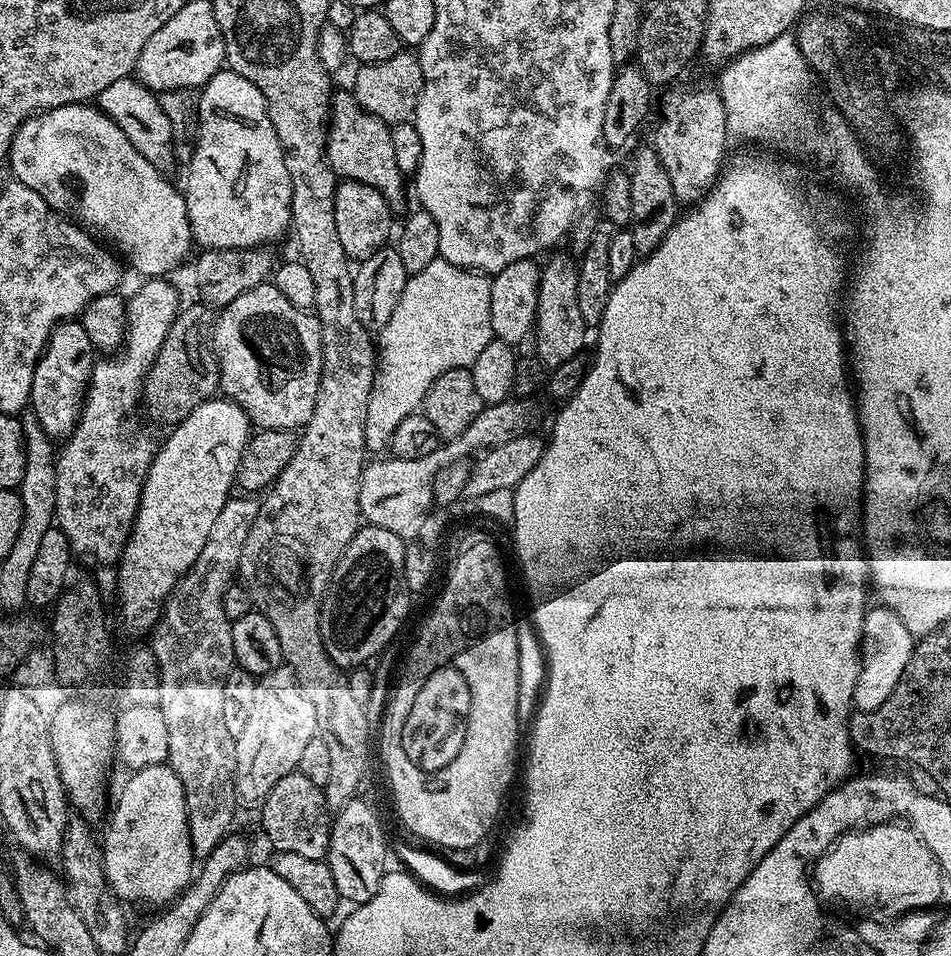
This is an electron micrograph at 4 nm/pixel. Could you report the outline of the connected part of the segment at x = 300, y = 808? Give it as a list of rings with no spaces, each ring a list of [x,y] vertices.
[[[291,772],[286,774],[286,778],[281,778],[278,786],[274,786],[274,790],[270,790],[270,794],[264,799],[259,812],[260,828],[268,836],[275,851],[299,854],[301,858],[315,860],[327,857],[333,817],[323,788],[314,786],[314,782],[310,782],[310,778],[306,778],[301,772]]]

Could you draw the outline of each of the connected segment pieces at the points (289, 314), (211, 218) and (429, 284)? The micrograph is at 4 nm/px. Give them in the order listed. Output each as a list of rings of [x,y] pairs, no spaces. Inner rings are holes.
[[[265,282],[254,286],[254,290],[246,290],[246,294],[238,294],[234,302],[223,305],[219,309],[218,317],[214,322],[214,333],[212,345],[216,349],[216,357],[220,363],[220,387],[223,395],[240,407],[248,416],[249,421],[257,429],[266,428],[286,428],[289,430],[303,429],[307,424],[310,414],[314,414],[314,402],[318,398],[318,386],[320,385],[320,375],[322,374],[322,334],[320,333],[320,322],[311,311],[294,306],[282,290],[276,288],[275,283]]]
[[[221,70],[199,89],[198,95],[198,131],[192,158],[186,164],[188,188],[183,189],[193,241],[204,250],[271,245],[271,240],[278,239],[284,231],[287,233],[292,223],[292,183],[262,90],[234,71]]]
[[[439,258],[430,262],[426,270],[409,275],[402,298],[398,298],[398,306],[394,306],[394,314],[390,314],[390,322],[386,322],[386,326],[378,333],[376,381],[366,414],[364,447],[369,453],[383,453],[380,451],[383,448],[385,451],[391,445],[394,430],[398,430],[402,418],[413,415],[423,405],[438,374],[446,374],[446,370],[455,368],[471,369],[474,358],[478,358],[478,354],[482,354],[482,350],[486,350],[488,343],[494,339],[490,326],[491,285],[487,275],[473,272],[471,268],[459,268]]]

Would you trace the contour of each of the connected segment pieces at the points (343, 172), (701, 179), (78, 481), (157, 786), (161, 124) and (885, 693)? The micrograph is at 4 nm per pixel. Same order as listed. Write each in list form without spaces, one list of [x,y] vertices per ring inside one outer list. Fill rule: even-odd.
[[[337,91],[332,97],[328,141],[324,153],[328,156],[328,165],[333,168],[340,180],[353,180],[366,186],[374,186],[374,190],[378,190],[378,194],[386,198],[393,213],[400,214],[404,208],[406,173],[394,159],[392,128],[382,123],[374,114],[367,112],[351,91]]]
[[[669,87],[664,92],[664,121],[656,132],[654,147],[662,166],[666,166],[666,174],[670,174],[670,186],[674,186],[677,201],[692,206],[705,199],[720,179],[726,167],[724,151],[730,133],[724,103],[715,87],[678,87]]]
[[[148,278],[143,281],[144,285],[137,290],[131,297],[127,297],[126,303],[128,306],[128,331],[124,333],[124,343],[122,351],[119,354],[108,354],[103,358],[97,359],[92,366],[92,377],[88,383],[88,393],[84,396],[84,405],[80,411],[78,422],[74,426],[74,430],[68,439],[59,445],[56,453],[56,518],[54,521],[55,527],[60,529],[62,534],[66,534],[68,545],[72,547],[73,557],[84,560],[89,560],[92,564],[112,564],[115,565],[119,561],[120,556],[124,553],[126,542],[132,533],[132,527],[136,521],[136,515],[140,509],[140,495],[142,494],[142,486],[146,482],[146,474],[150,470],[152,460],[156,456],[158,447],[158,436],[147,428],[149,425],[136,413],[136,407],[141,407],[142,393],[144,391],[144,379],[150,370],[150,366],[156,358],[158,358],[158,350],[162,350],[162,342],[166,342],[166,334],[170,330],[170,326],[174,322],[174,318],[182,310],[180,304],[180,296],[176,293],[176,288],[171,284],[171,279],[168,278]]]
[[[167,763],[137,768],[129,776],[116,805],[111,805],[104,836],[102,832],[106,878],[121,901],[157,900],[167,906],[191,884],[194,875],[186,794],[178,774]]]
[[[127,76],[118,78],[118,82],[110,82],[98,98],[98,107],[115,122],[122,134],[126,134],[126,138],[130,138],[130,146],[134,146],[134,150],[138,150],[150,166],[168,170],[171,164],[177,163],[170,118],[166,118],[166,110],[162,110],[159,95],[140,83],[139,79]]]
[[[883,606],[869,607],[860,622],[860,673],[858,682],[852,687],[852,702],[859,711],[878,710],[878,706],[894,694],[894,686],[898,686],[906,662],[910,662],[913,647],[912,632],[906,630],[906,622],[902,622],[894,610]]]

